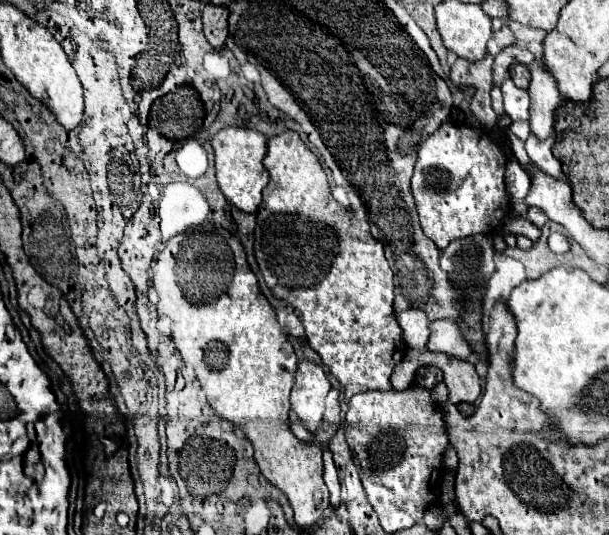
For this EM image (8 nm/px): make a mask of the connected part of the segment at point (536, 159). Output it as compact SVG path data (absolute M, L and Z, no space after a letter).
M529 137L527 141L525 141L525 149L527 149L527 155L529 155L529 159L543 171L543 173L547 173L547 175L551 175L551 177L563 177L563 173L561 173L561 163L553 157L553 153L551 153L551 147L555 145L555 137L549 137L547 141L543 141L543 143L539 143L537 141L537 137Z

